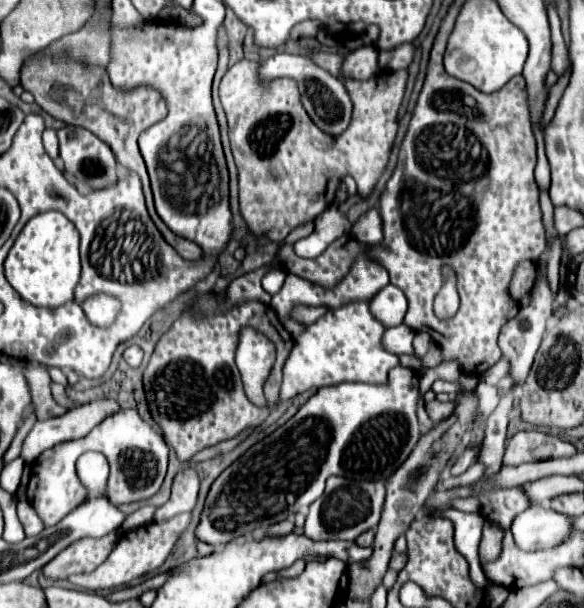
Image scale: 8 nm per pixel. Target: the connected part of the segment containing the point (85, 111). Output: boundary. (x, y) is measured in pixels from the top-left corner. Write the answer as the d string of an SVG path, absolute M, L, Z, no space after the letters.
M44 58L44 60L32 60L22 68L22 86L34 94L36 104L46 110L50 116L66 122L66 124L74 124L80 128L86 128L90 132L94 132L102 142L110 144L116 160L120 166L124 166L130 172L136 172L142 180L144 192L146 192L146 208L152 214L154 224L158 226L158 230L162 232L164 240L186 260L196 260L202 256L200 246L196 246L190 240L178 238L174 232L166 232L164 224L160 222L160 218L154 214L154 202L150 196L150 182L148 182L148 174L146 174L146 166L142 160L142 154L138 150L138 134L142 130L146 130L148 126L156 124L158 120L162 120L166 116L166 104L160 98L160 94L156 90L150 88L138 88L134 92L118 92L110 80L106 70L102 68L84 68L84 66L76 66L70 60L58 60L58 58Z

